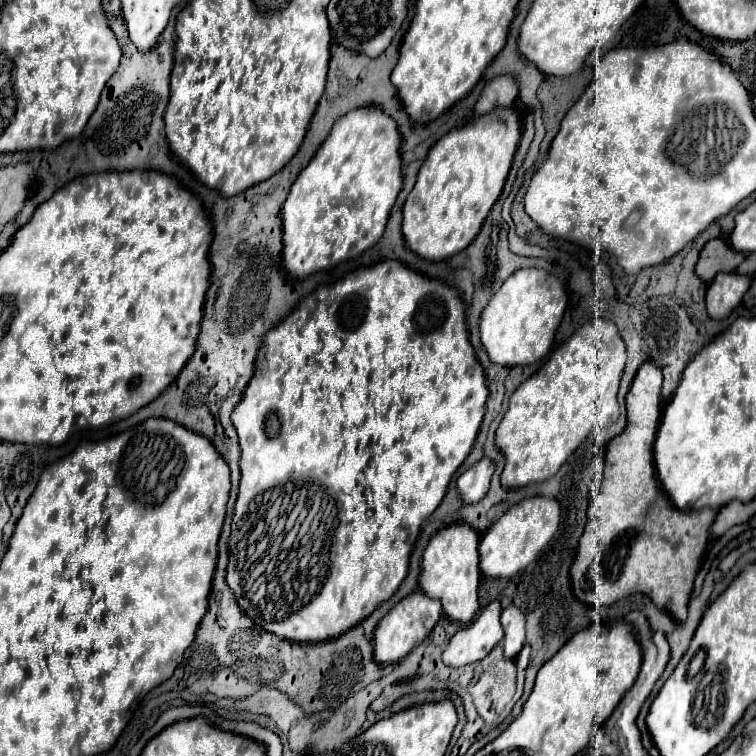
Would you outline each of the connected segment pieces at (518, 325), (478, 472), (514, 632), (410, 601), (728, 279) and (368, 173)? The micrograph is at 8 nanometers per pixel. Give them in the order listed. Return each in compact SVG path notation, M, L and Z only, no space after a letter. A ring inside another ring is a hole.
M519 269L493 295L481 313L481 343L489 359L503 367L531 365L547 357L563 311L567 307L565 285L547 271Z
M483 457L479 463L469 467L457 479L457 489L459 489L461 501L463 503L479 503L489 491L493 471L495 471L495 463L489 461L487 457Z
M507 607L501 613L501 625L505 629L503 651L507 659L513 659L525 645L525 615L517 607Z
M421 591L407 595L377 623L377 629L373 633L373 657L381 665L397 663L433 631L439 617L441 617L441 603L437 599L431 599Z
M719 273L707 289L707 313L713 319L727 319L741 303L751 279L739 273Z
M361 107L339 117L323 141L311 163L299 173L291 185L289 197L281 209L283 229L283 267L293 279L307 279L309 275L337 265L347 259L359 257L373 247L387 225L389 211L401 191L401 155L399 155L399 131L397 123L377 107Z

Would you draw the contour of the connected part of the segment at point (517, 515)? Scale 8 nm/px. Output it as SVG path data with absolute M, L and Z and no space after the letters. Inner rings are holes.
M531 497L513 505L481 539L479 557L481 571L493 579L509 579L525 569L553 539L553 531L559 529L561 509L555 499Z

